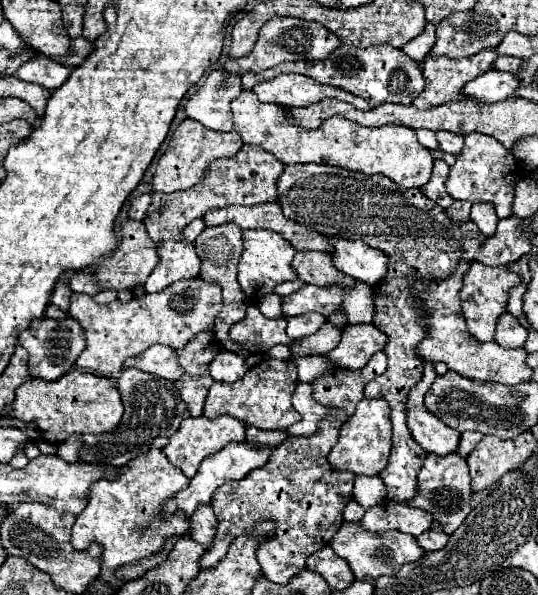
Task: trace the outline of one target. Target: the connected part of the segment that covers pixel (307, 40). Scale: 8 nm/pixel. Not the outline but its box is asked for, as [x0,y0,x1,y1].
[224,18,340,72]

